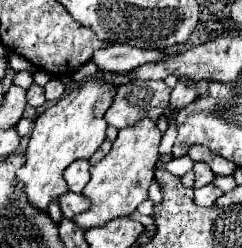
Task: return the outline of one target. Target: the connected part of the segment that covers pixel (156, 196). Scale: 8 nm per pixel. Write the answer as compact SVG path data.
M156 178L152 180L152 184L150 184L150 188L148 188L148 200L152 200L152 202L154 202L154 214L156 214L158 204L162 202L162 186L158 184L158 180L156 180Z

